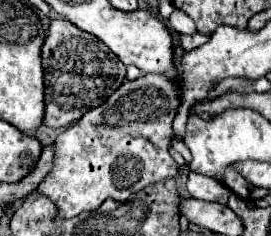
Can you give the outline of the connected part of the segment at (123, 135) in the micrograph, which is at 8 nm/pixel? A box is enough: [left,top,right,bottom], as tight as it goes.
[37,73,181,219]

